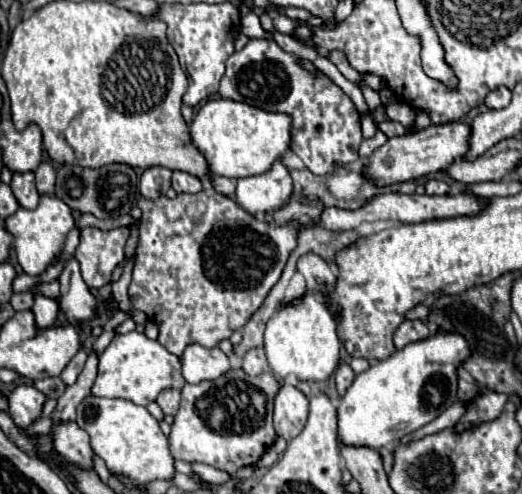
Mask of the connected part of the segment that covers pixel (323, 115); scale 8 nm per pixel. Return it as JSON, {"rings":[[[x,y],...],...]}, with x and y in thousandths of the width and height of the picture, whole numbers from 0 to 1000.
{"rings":[[[487,77],[475,89],[448,105],[433,121],[433,146],[421,162],[421,190],[425,198],[456,202],[510,227],[540,227],[559,239],[556,263],[556,304],[582,328],[582,336],[602,352],[632,352],[640,348],[640,332],[667,332],[686,320],[686,296],[693,287],[690,263],[690,231],[678,206],[613,142],[594,146],[575,130],[575,113],[544,105],[525,81],[517,77]]]}

